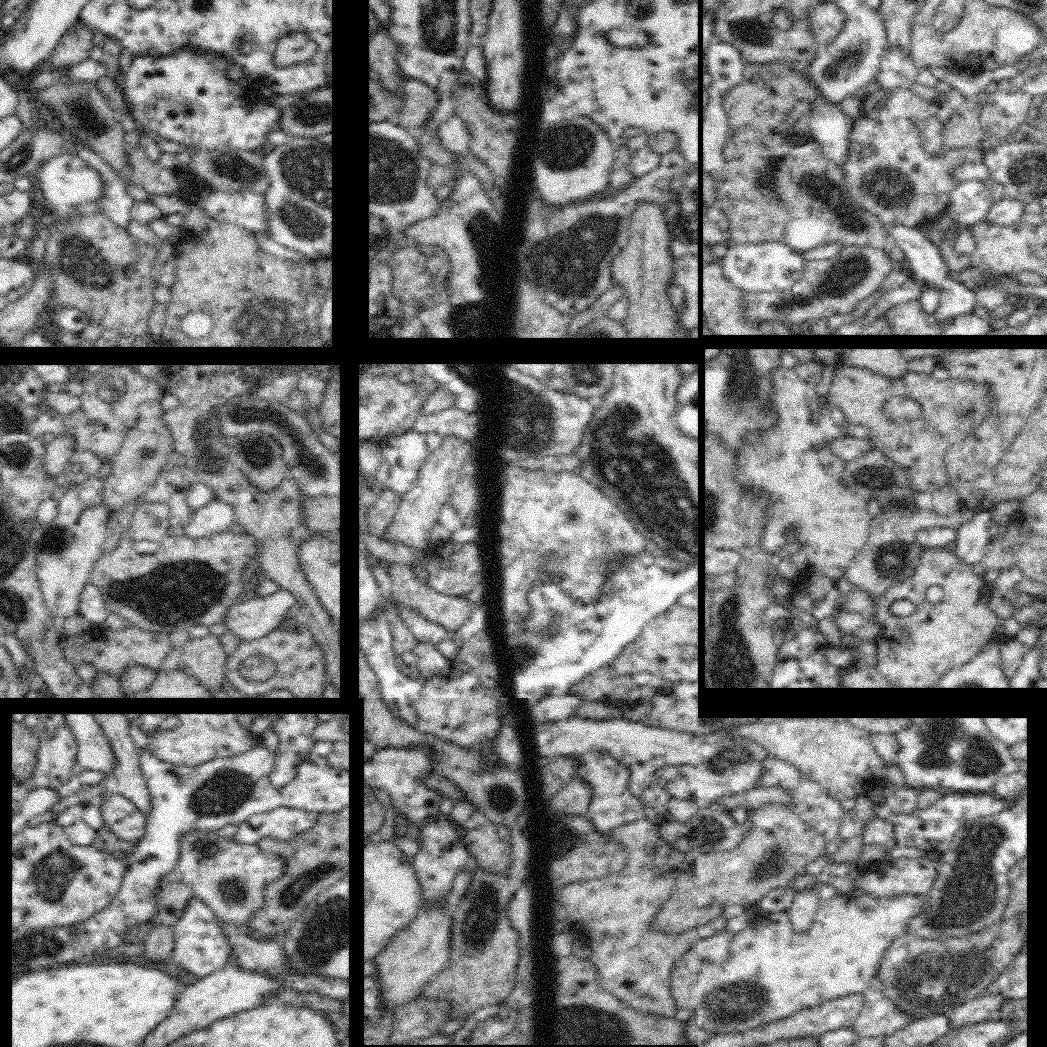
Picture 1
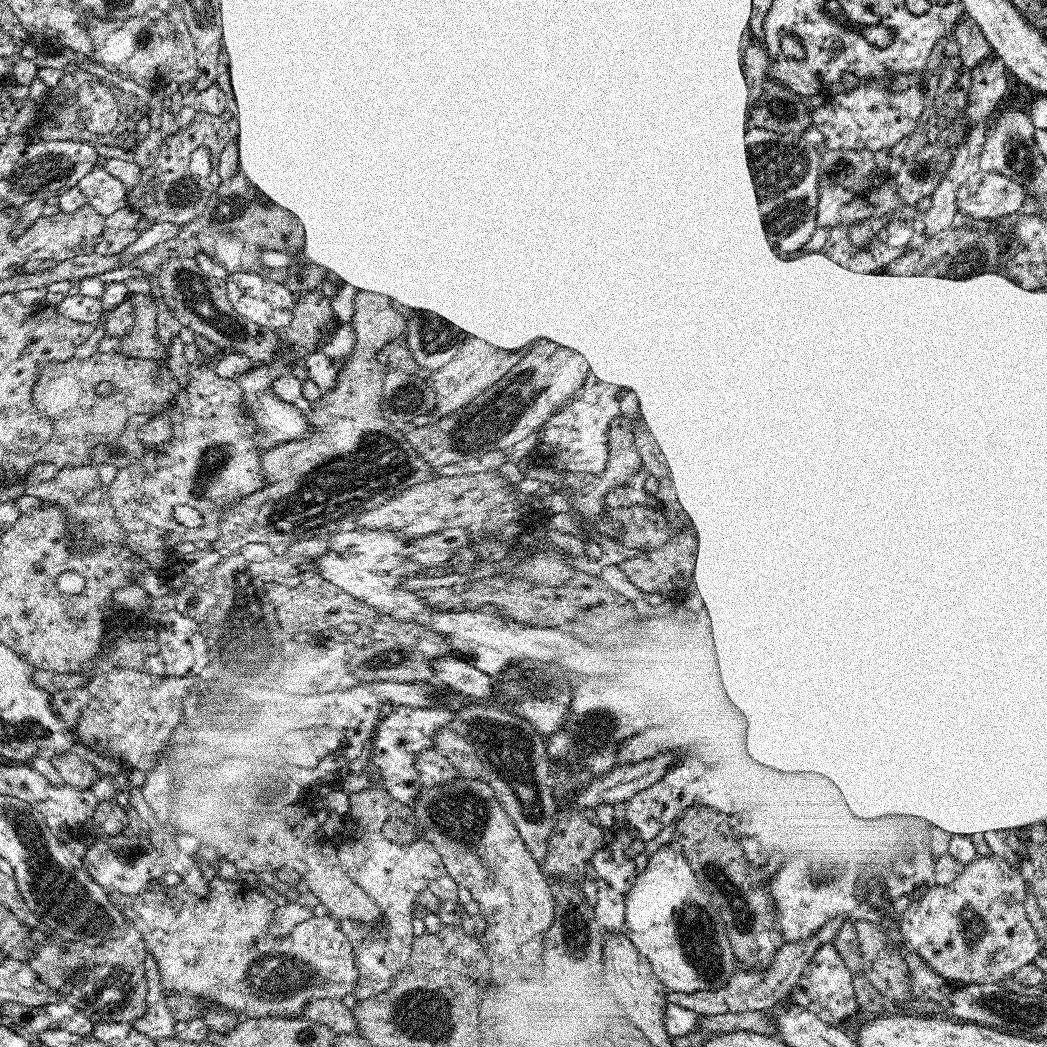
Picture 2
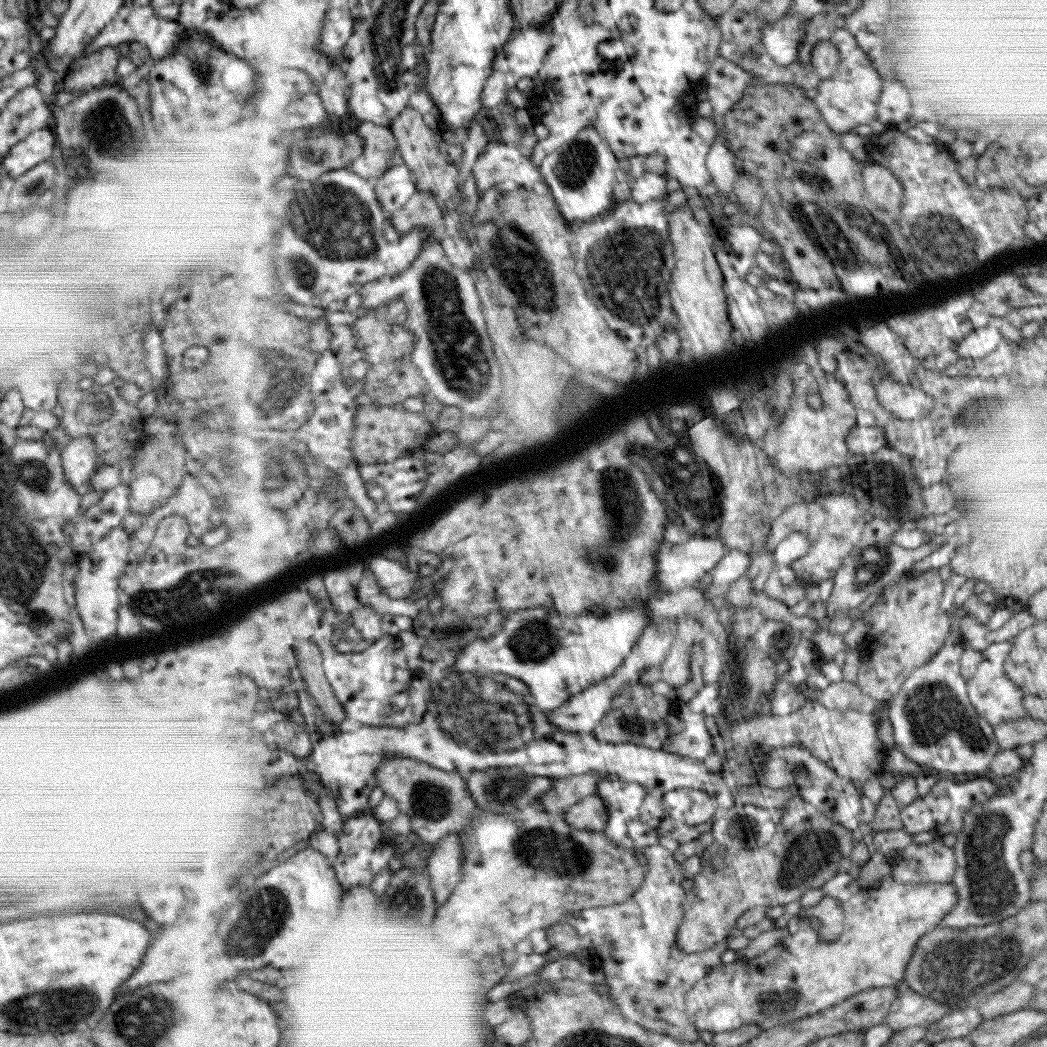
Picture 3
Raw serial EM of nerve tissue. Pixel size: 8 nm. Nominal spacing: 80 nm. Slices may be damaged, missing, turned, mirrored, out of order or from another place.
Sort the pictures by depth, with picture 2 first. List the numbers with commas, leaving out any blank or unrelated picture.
2, 1, 3

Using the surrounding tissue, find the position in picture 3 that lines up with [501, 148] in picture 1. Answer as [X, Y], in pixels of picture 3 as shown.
[446, 185]

